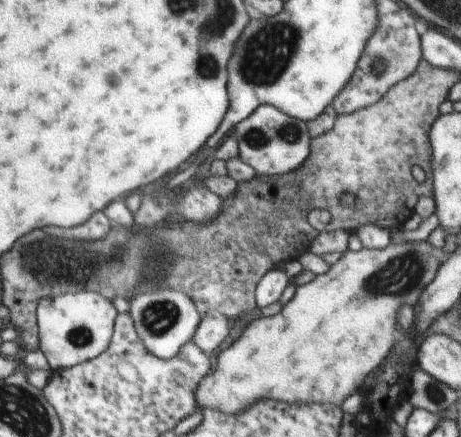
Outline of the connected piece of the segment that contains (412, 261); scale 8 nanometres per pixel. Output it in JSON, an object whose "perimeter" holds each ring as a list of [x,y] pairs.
{"perimeter":[[[424,240],[410,241],[404,243],[389,243],[384,249],[368,249],[368,247],[362,247],[359,251],[344,251],[340,259],[334,264],[330,265],[330,269],[322,275],[316,275],[312,281],[300,285],[296,288],[295,294],[283,305],[282,309],[276,313],[276,315],[270,315],[254,319],[242,332],[242,335],[230,345],[226,347],[222,353],[219,353],[219,363],[216,365],[216,371],[210,373],[210,377],[205,377],[204,380],[198,383],[198,403],[202,410],[216,409],[216,411],[222,411],[222,413],[228,413],[228,415],[236,415],[244,409],[248,409],[252,403],[260,401],[260,399],[276,399],[276,401],[286,401],[286,403],[332,403],[332,405],[342,405],[345,399],[348,399],[350,395],[354,395],[356,391],[360,391],[362,383],[366,381],[366,375],[376,369],[380,363],[384,361],[384,357],[388,355],[388,351],[394,347],[396,343],[396,311],[401,312],[402,305],[410,305],[414,307],[422,295],[422,291],[434,281],[438,269],[442,267],[442,262],[433,255],[433,251],[436,249],[431,243]]]}

